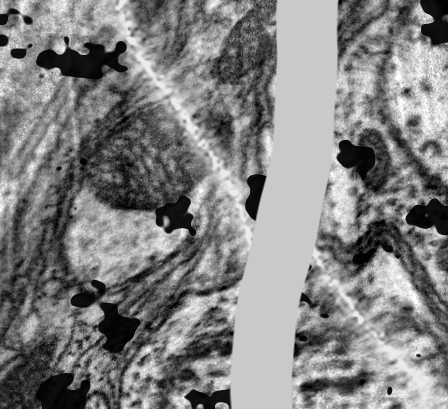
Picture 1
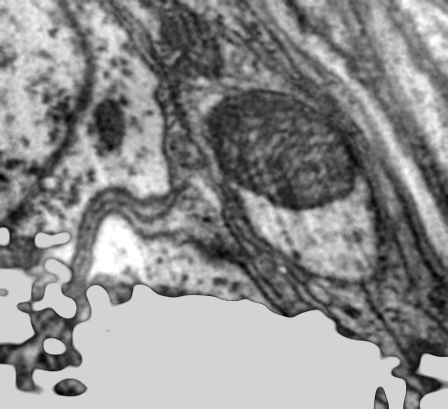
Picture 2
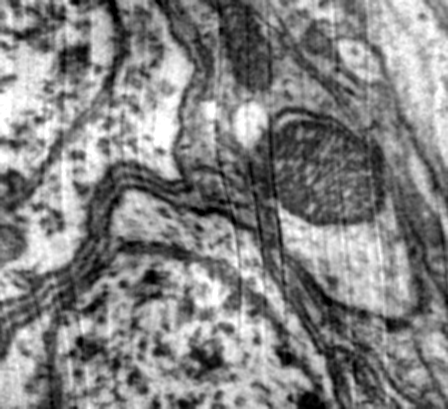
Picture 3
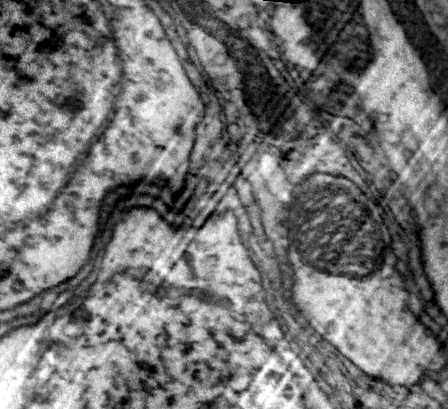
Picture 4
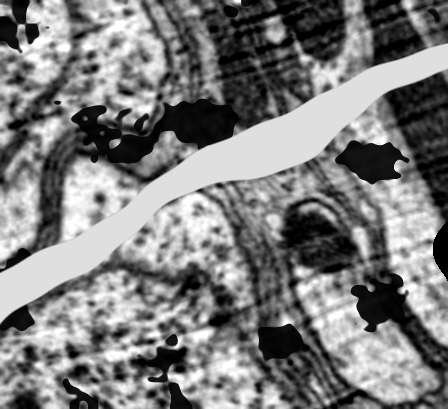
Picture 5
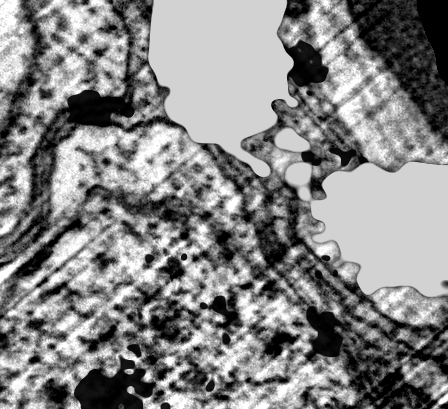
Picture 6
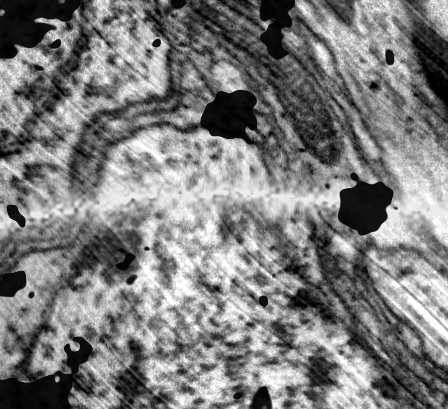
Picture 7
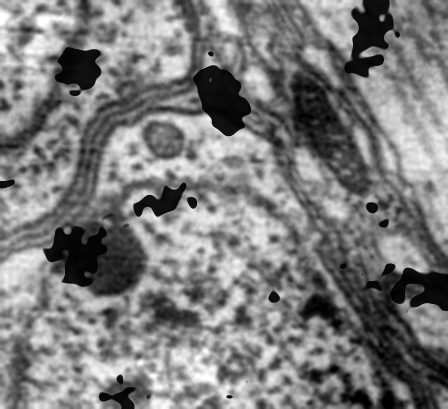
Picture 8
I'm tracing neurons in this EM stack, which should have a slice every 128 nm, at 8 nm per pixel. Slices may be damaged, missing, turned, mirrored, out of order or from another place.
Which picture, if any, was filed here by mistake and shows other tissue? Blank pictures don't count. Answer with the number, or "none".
none

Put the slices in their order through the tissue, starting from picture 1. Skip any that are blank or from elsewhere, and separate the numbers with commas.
1, 2, 3, 4, 5, 6, 7, 8

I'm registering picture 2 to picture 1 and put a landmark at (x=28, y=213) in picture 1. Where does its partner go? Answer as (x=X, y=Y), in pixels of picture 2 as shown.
(x=395, y=169)

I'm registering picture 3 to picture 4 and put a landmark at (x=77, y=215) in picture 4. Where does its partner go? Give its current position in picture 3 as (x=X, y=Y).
(x=67, y=178)

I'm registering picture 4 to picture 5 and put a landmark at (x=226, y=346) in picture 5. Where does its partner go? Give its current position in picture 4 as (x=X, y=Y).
(x=254, y=338)

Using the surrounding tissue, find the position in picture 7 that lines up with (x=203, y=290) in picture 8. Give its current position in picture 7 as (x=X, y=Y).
(x=208, y=295)

